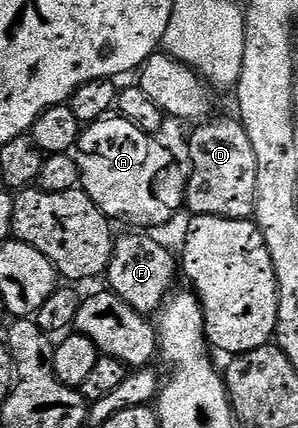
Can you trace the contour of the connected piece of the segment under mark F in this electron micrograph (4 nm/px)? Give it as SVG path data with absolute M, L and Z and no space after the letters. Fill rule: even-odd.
M128 232L115 239L106 271L107 289L118 295L130 308L145 316L152 316L163 306L173 289L172 280L178 272L178 262L156 238L147 238L144 232ZM172 286L172 287L171 287Z

